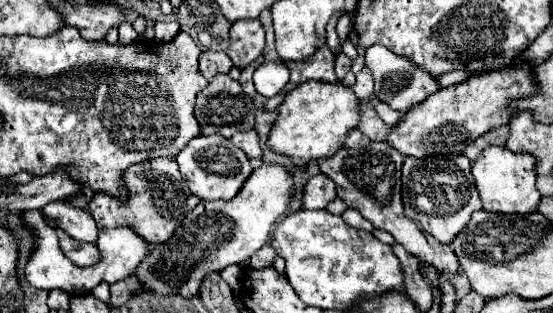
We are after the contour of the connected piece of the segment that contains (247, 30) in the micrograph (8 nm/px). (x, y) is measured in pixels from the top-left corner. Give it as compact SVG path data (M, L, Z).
M239 20L231 26L231 46L227 50L233 66L243 70L247 68L265 48L265 30L261 22L255 20Z

